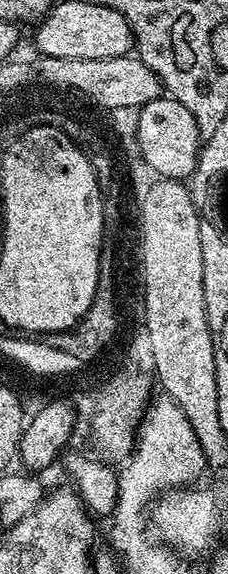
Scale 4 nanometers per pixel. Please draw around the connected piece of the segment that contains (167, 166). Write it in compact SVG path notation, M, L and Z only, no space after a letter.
M163 95L137 110L138 151L143 162L147 161L162 179L185 182L193 177L198 166L198 154L204 139L198 134L196 119L184 103Z

